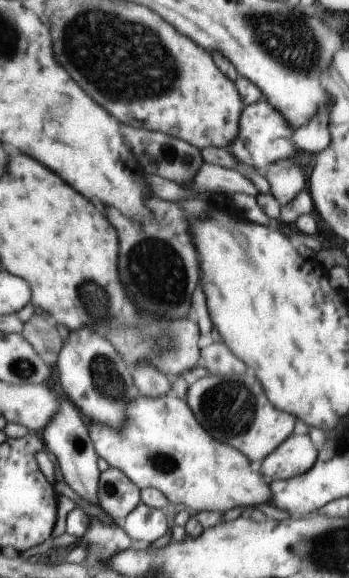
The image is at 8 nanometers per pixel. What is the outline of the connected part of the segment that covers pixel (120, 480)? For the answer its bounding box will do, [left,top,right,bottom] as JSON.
[98,466,140,519]

